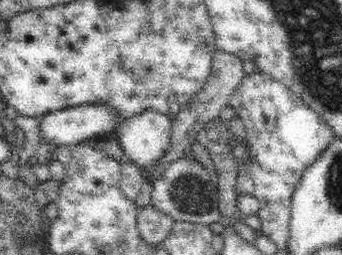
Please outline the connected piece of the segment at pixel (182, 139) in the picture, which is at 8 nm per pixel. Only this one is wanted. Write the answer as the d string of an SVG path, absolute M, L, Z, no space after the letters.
M216 50L211 65L211 73L207 81L205 81L204 87L201 87L182 108L179 108L170 117L171 141L169 141L167 149L165 149L159 159L152 161L148 166L143 166L140 169L142 179L146 183L153 184L157 179L161 179L163 171L167 169L168 165L171 165L171 162L187 157L187 150L190 150L190 146L195 143L203 124L217 117L221 113L221 110L227 107L229 96L237 89L237 86L241 83L241 79L243 79L249 67L249 64L244 62L240 55Z

